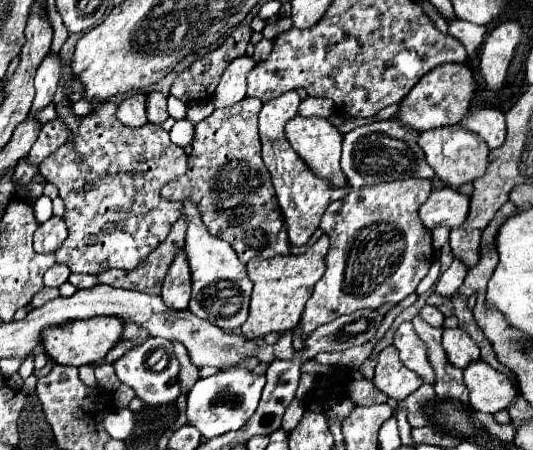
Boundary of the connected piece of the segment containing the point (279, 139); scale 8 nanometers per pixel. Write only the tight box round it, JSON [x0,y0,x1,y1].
[259,92,349,246]

